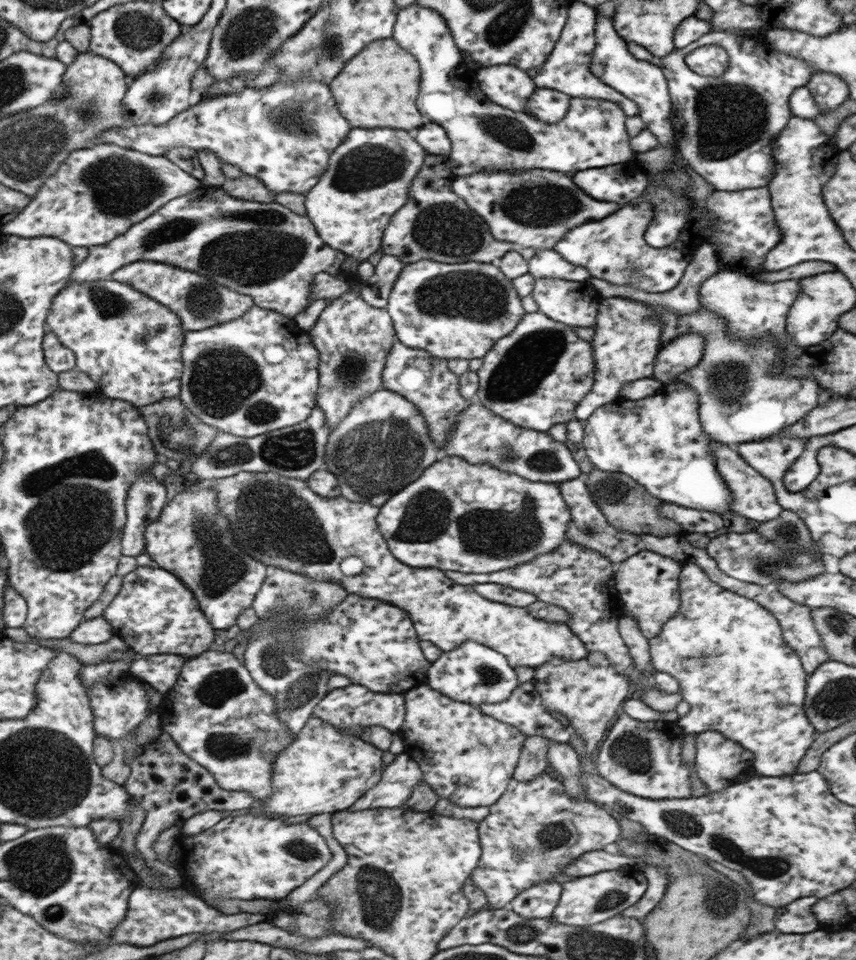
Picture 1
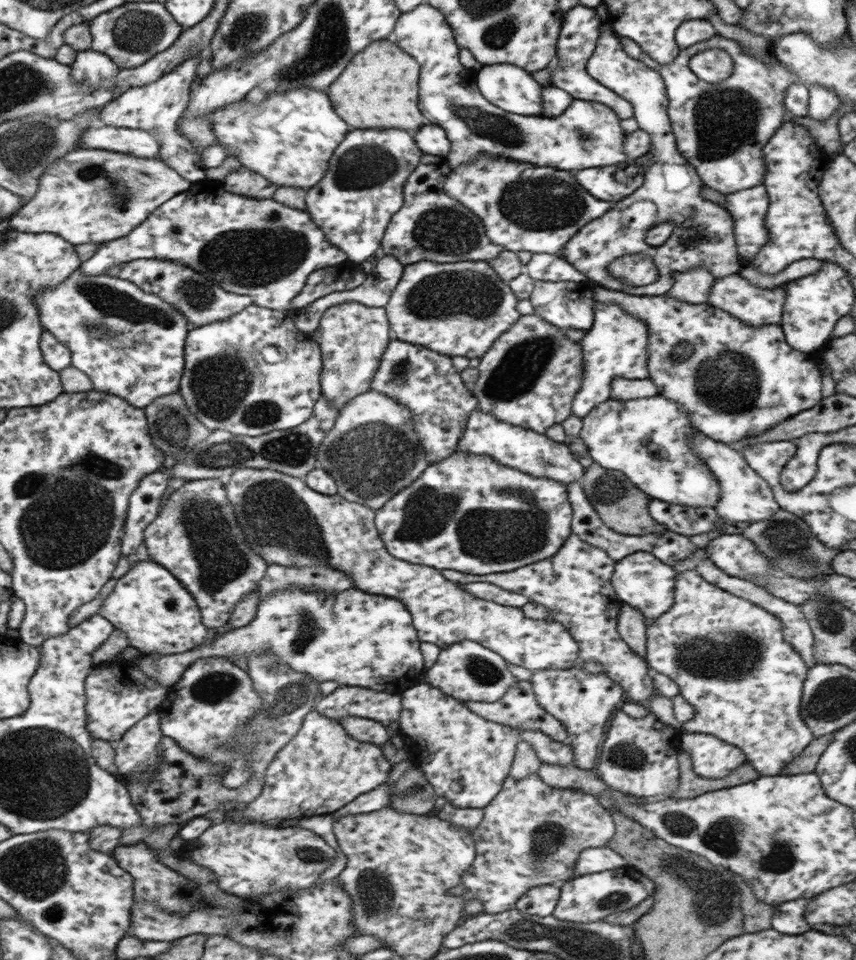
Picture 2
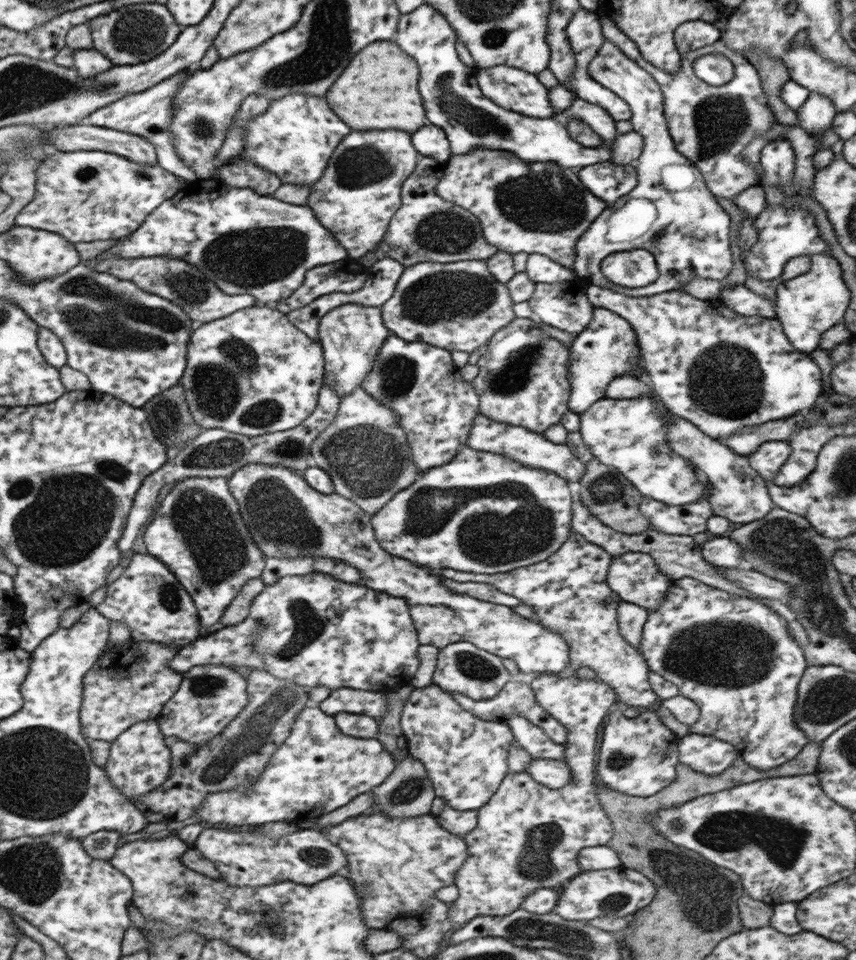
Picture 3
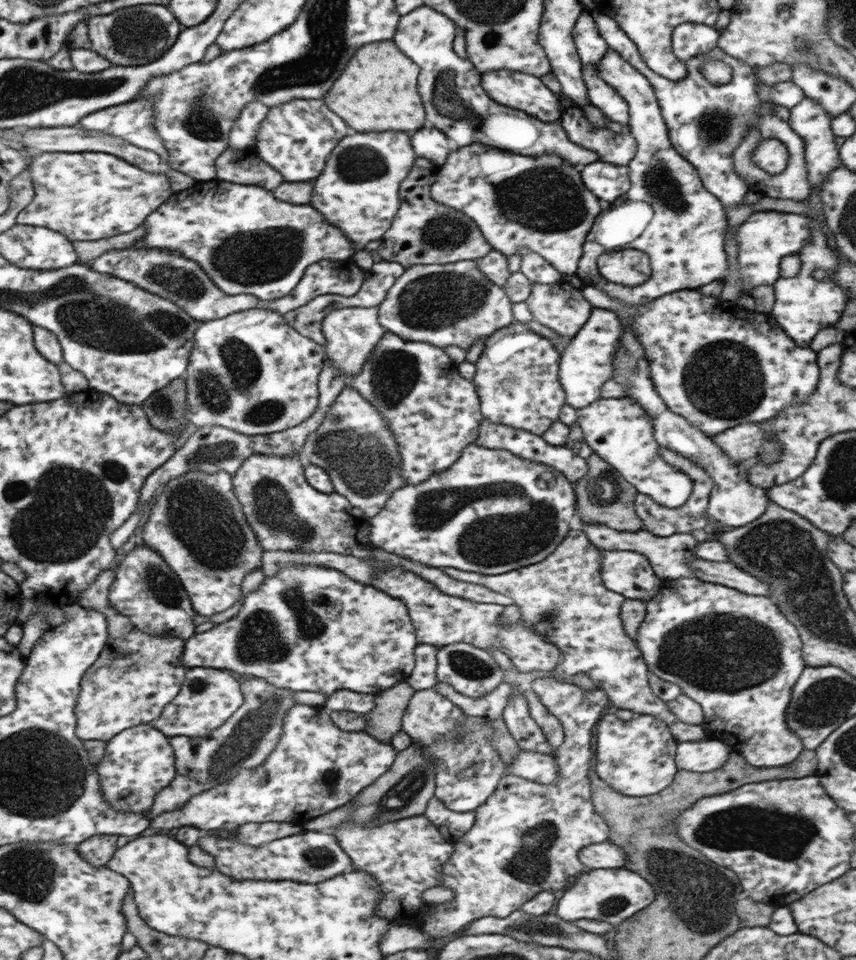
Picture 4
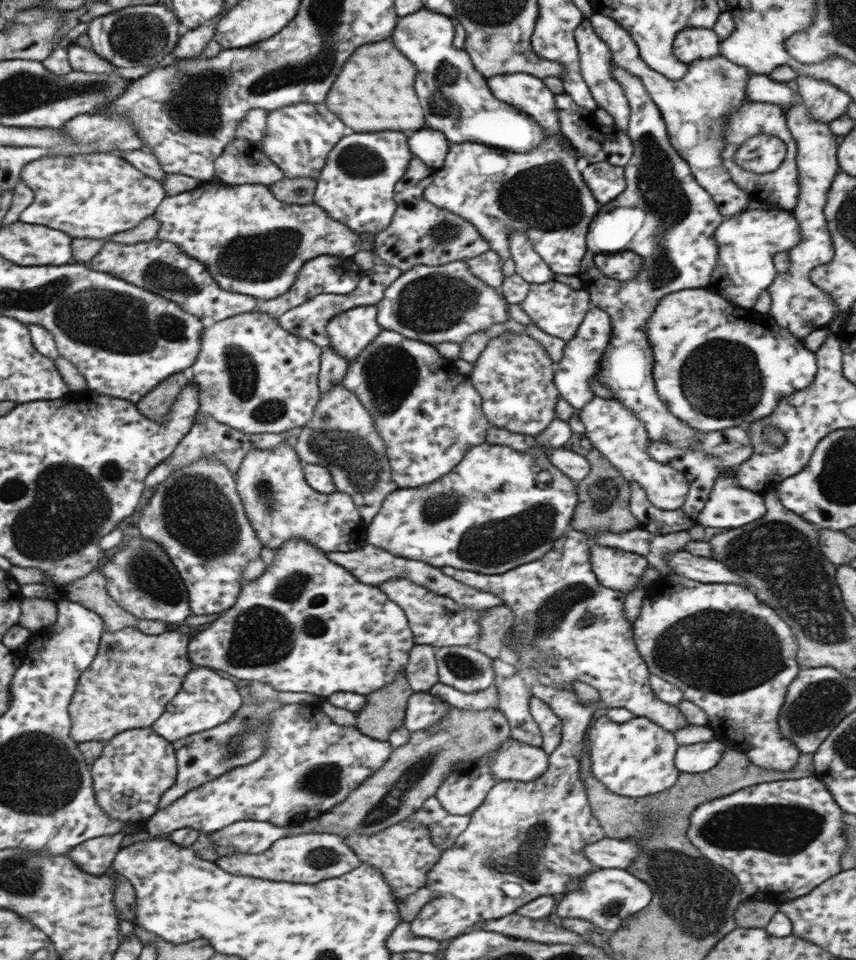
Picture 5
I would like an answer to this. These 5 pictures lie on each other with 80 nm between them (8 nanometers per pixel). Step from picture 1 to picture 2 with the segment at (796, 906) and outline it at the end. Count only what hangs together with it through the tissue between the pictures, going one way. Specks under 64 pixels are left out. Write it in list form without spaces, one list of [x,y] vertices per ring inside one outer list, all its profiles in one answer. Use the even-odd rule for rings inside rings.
[[[801,898],[778,904],[773,908],[770,928],[782,935],[801,934],[811,929],[804,919],[805,903],[808,899]]]

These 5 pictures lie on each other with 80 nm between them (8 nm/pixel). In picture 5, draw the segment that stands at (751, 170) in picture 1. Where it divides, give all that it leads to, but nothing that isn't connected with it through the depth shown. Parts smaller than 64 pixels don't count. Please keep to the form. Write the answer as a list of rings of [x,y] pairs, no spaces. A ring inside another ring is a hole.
[[[595,13],[588,20],[593,33],[609,49],[610,62],[641,81],[665,123],[670,146],[687,163],[695,182],[709,194],[719,214],[728,218],[742,212],[748,204],[748,196],[730,179],[730,174],[722,165],[720,152],[725,146],[723,132],[728,123],[728,114],[743,101],[749,101],[744,88],[750,72],[744,67],[729,63],[729,60],[718,54],[687,63],[683,78],[667,80],[647,67],[633,40],[617,22]]]

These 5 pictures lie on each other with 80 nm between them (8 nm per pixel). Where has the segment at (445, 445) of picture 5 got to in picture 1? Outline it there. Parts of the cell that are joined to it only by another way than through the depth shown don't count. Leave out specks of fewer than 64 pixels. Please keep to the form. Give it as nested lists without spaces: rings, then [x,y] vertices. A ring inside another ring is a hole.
[[[397,340],[386,354],[380,388],[396,392],[414,404],[425,421],[430,441],[439,448],[439,453],[443,452],[441,446],[446,444],[457,415],[471,403],[470,399],[460,395],[458,376],[447,368],[447,360],[432,357],[420,348],[409,348]]]

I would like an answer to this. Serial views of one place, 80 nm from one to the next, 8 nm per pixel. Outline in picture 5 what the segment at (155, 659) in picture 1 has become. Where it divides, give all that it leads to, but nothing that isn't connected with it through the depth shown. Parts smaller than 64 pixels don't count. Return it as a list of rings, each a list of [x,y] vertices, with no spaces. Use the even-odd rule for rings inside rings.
[[[299,537],[290,539],[285,540],[285,544],[274,549],[275,558],[269,566],[264,568],[260,576],[251,581],[242,581],[235,602],[221,613],[217,620],[213,620],[207,628],[194,635],[192,642],[188,644],[189,660],[198,667],[222,670],[241,680],[269,684],[277,692],[306,692],[323,699],[339,691],[366,695],[391,683],[395,677],[399,676],[399,672],[403,673],[408,661],[408,650],[414,645],[409,623],[403,615],[402,608],[391,602],[379,587],[363,584],[341,565],[327,560],[325,553],[317,550],[313,544],[299,540]]]

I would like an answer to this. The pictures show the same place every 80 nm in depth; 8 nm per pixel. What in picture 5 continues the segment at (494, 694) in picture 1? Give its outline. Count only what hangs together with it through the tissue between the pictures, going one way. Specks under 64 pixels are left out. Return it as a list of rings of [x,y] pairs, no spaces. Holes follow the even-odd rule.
[[[466,646],[434,649],[438,681],[459,692],[470,693],[491,687],[491,658]]]

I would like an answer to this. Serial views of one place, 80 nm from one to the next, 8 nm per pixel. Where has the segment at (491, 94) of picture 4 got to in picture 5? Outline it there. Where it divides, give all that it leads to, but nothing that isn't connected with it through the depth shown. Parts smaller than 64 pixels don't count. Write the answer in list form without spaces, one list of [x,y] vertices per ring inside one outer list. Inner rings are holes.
[[[521,72],[493,76],[485,79],[485,82],[497,100],[523,111],[542,128],[545,138],[541,140],[541,146],[527,152],[495,152],[483,150],[481,144],[451,143],[441,168],[434,171],[431,182],[424,188],[423,198],[433,206],[452,212],[472,224],[501,261],[510,256],[508,234],[520,230],[525,233],[532,249],[543,259],[551,272],[566,276],[575,275],[586,253],[586,232],[591,219],[598,211],[599,203],[593,198],[580,171],[575,167],[576,156],[559,142],[563,137],[555,112],[554,94],[541,83],[541,79]]]

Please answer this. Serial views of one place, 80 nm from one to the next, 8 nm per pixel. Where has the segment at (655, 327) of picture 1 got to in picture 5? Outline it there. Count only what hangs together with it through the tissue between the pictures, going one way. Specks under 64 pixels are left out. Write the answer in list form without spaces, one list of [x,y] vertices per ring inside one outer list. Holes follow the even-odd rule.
[[[591,306],[578,324],[575,334],[564,344],[562,359],[555,363],[554,381],[558,396],[573,408],[580,409],[594,394],[589,388],[589,379],[596,375],[596,364],[608,346],[611,325],[609,316],[599,307]]]

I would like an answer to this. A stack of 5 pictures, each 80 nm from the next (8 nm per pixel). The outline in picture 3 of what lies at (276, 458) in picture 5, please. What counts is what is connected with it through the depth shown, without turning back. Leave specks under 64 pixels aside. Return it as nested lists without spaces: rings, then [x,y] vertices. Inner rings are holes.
[[[249,463],[238,468],[227,479],[229,494],[237,503],[241,520],[248,528],[253,544],[267,558],[331,558],[353,565],[367,588],[386,595],[402,598],[408,606],[417,642],[431,644],[438,649],[454,642],[470,642],[473,646],[490,652],[501,659],[515,663],[519,672],[560,673],[568,666],[567,643],[554,632],[545,630],[532,620],[511,613],[511,608],[500,604],[477,600],[471,596],[451,592],[434,574],[427,574],[427,567],[413,566],[411,562],[389,555],[379,547],[371,527],[371,515],[363,512],[355,503],[337,494],[320,494],[303,481],[303,477],[285,465]]]

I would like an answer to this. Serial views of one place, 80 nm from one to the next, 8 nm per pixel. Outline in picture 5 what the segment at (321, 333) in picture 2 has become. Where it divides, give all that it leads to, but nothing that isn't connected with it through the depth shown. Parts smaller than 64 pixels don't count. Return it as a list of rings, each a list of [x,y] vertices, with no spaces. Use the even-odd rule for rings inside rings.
[[[361,305],[336,314],[328,320],[329,346],[347,362],[352,361],[382,328],[376,321],[376,308]]]

